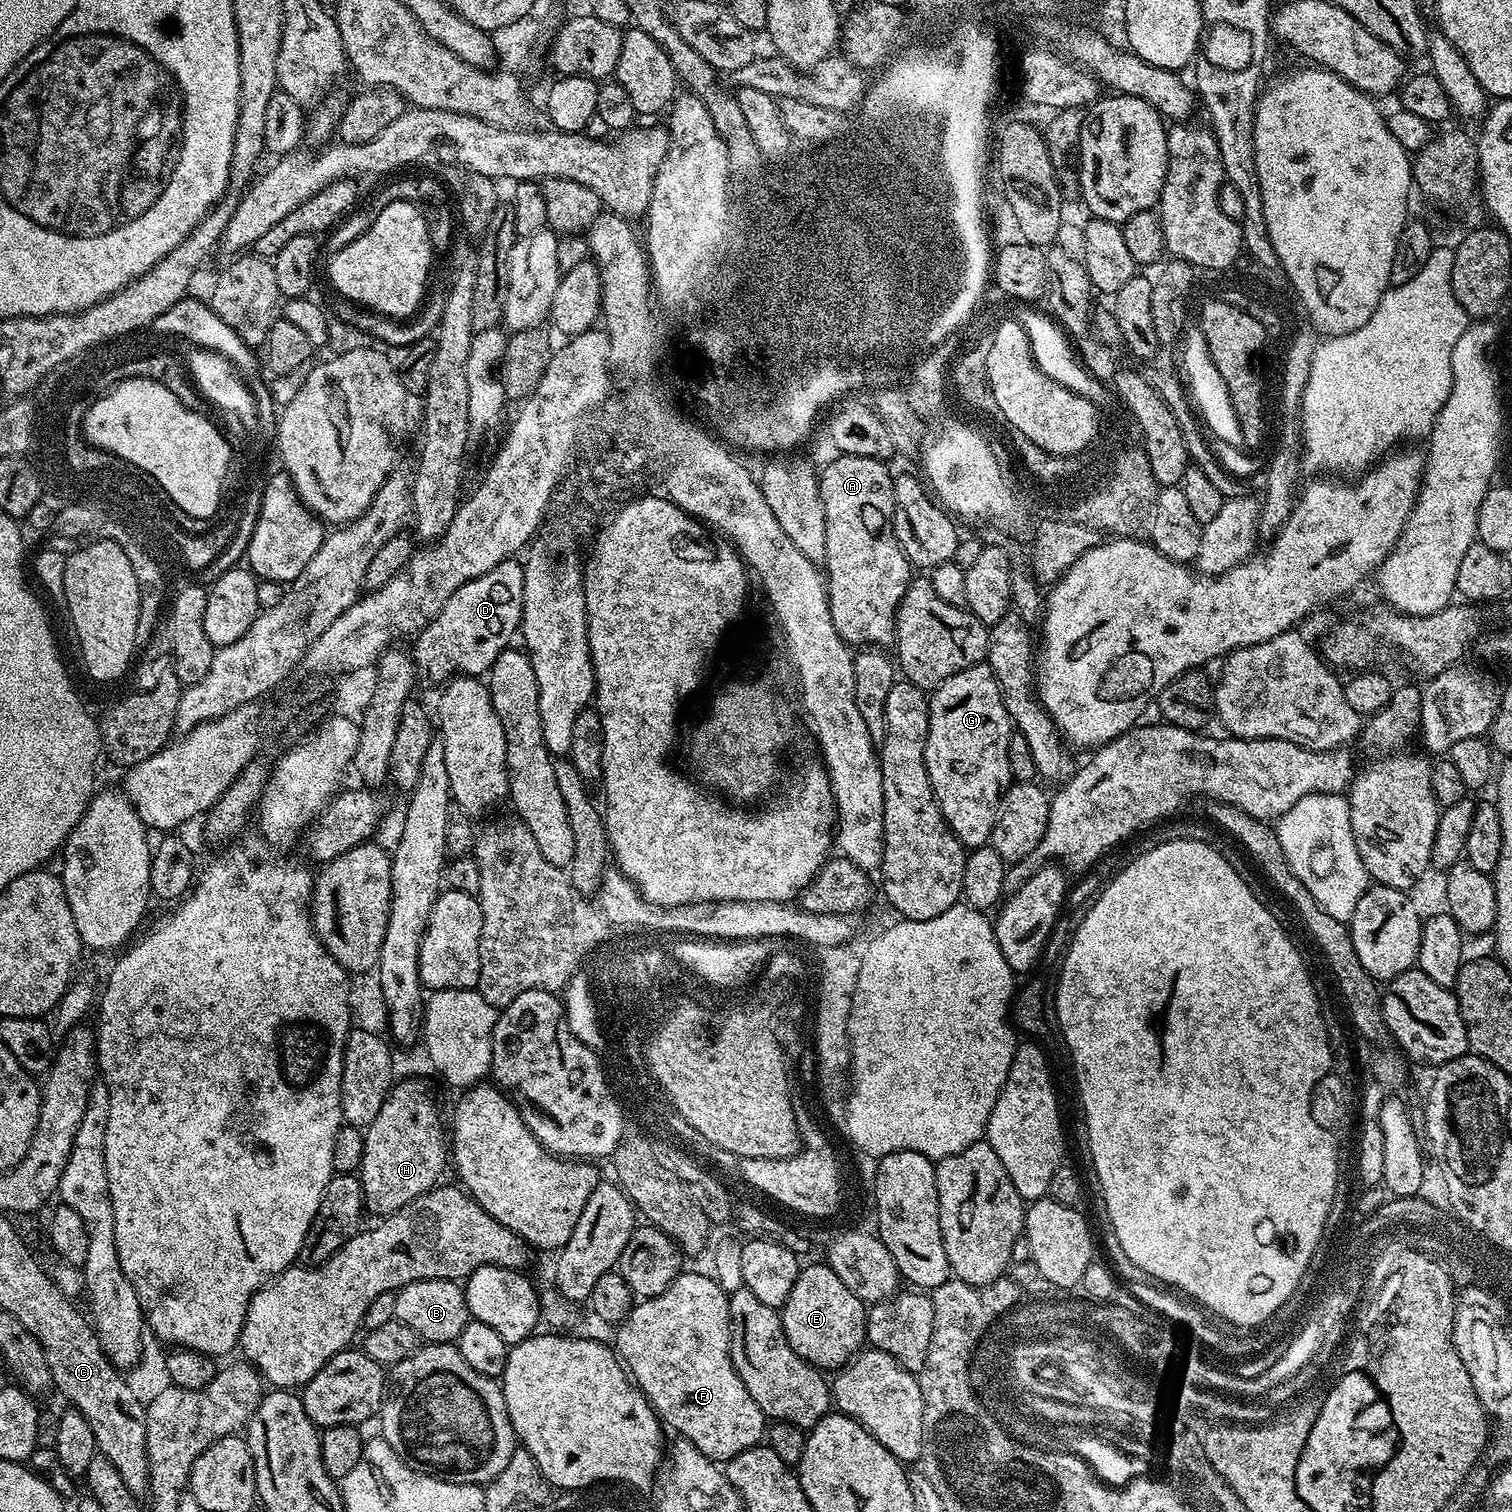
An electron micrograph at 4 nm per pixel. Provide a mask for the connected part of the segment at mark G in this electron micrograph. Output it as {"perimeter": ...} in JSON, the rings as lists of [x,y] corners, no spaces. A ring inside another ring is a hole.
{"perimeter":[[[987,663],[975,664],[973,668],[962,670],[946,682],[942,682],[931,693],[928,702],[928,741],[926,742],[926,762],[932,789],[936,791],[936,801],[944,815],[944,821],[953,834],[960,839],[965,849],[983,848],[992,839],[992,828],[1002,807],[1002,797],[1006,791],[1004,779],[1009,779],[1008,743],[1014,725],[1004,705],[998,682]]]}

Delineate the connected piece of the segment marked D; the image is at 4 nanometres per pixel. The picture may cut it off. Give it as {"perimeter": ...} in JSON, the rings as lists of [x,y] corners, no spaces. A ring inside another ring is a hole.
{"perimeter":[[[509,558],[486,574],[458,586],[446,606],[415,637],[416,649],[411,649],[412,663],[421,677],[432,684],[443,685],[457,672],[465,677],[483,677],[505,648],[513,643],[523,618],[524,565]]]}

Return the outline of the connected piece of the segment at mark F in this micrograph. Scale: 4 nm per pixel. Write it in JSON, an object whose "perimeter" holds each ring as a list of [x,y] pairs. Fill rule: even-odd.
{"perimeter":[[[681,1271],[679,1278],[662,1294],[650,1296],[633,1303],[631,1312],[628,1313],[628,1316],[615,1329],[615,1332],[617,1332],[614,1348],[629,1377],[634,1381],[636,1387],[644,1393],[644,1397],[652,1403],[652,1408],[661,1421],[669,1429],[672,1427],[676,1431],[676,1434],[679,1434],[683,1439],[689,1440],[694,1446],[698,1446],[698,1450],[702,1450],[702,1454],[706,1454],[706,1458],[717,1462],[727,1462],[734,1459],[738,1454],[757,1447],[765,1439],[766,1417],[762,1409],[758,1406],[758,1402],[754,1402],[754,1398],[750,1398],[750,1390],[744,1385],[740,1375],[737,1374],[736,1367],[732,1361],[732,1319],[730,1318],[730,1306],[728,1305],[729,1293],[724,1292],[719,1282],[711,1275],[703,1276],[700,1272],[688,1271]]]}

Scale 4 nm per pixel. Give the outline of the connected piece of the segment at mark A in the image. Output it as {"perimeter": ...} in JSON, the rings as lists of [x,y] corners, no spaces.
{"perimeter":[[[843,454],[835,457],[837,460],[832,460],[825,466],[824,472],[819,473],[820,496],[822,506],[824,507],[825,522],[826,522],[826,577],[828,588],[828,602],[830,614],[833,615],[834,627],[840,635],[841,639],[849,646],[888,646],[893,643],[896,634],[896,611],[902,602],[902,598],[908,589],[908,583],[914,579],[913,565],[908,563],[908,559],[904,557],[904,552],[900,548],[900,543],[896,537],[896,531],[892,525],[894,518],[894,490],[892,482],[894,479],[893,473],[888,473],[883,463],[874,458],[858,458],[857,456],[846,456]]]}

